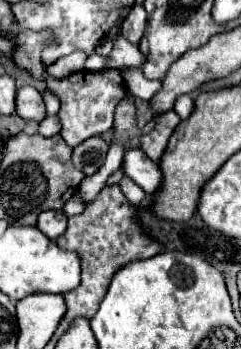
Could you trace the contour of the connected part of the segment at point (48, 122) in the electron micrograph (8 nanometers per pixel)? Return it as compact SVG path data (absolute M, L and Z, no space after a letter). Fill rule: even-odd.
M57 114L55 116L47 116L43 120L43 124L39 126L39 134L43 134L43 136L55 136L55 134L59 134L59 128L61 128L59 116Z

